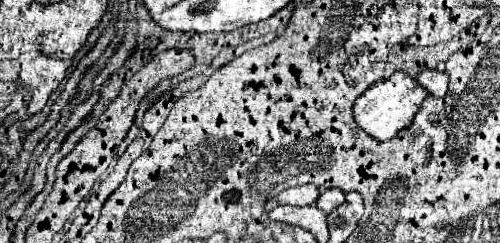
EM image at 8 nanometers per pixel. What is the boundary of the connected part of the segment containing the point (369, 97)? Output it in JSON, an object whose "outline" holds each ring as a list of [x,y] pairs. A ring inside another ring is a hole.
{"outline":[[[397,71],[397,73],[393,73],[393,77],[373,83],[361,97],[357,97],[357,101],[353,105],[353,117],[357,117],[355,119],[357,125],[361,129],[365,129],[373,139],[389,141],[397,131],[411,125],[415,113],[419,111],[419,107],[427,95],[429,93],[425,91],[425,87],[421,87],[413,77],[409,77],[403,71]]]}

